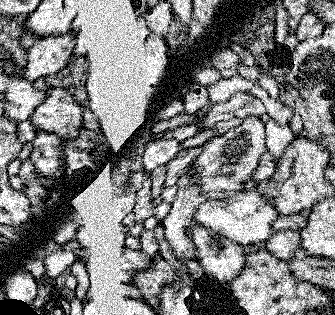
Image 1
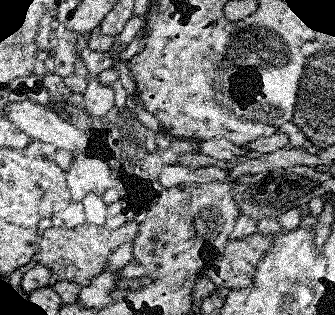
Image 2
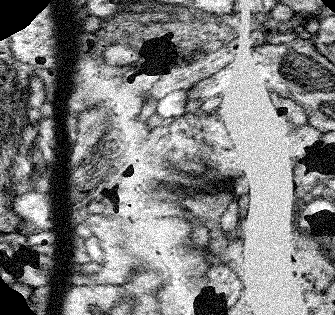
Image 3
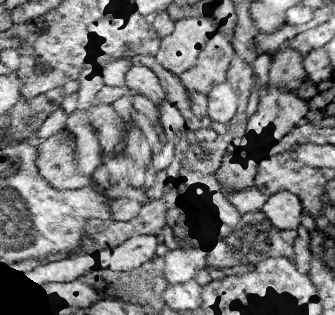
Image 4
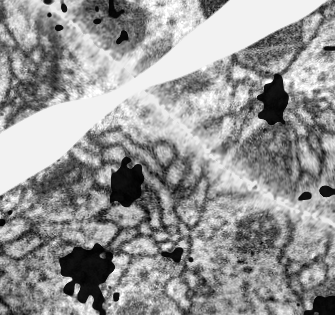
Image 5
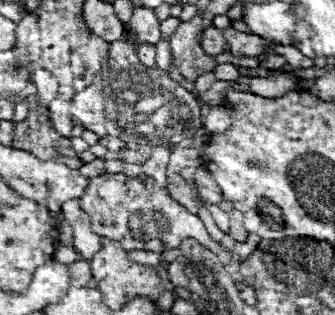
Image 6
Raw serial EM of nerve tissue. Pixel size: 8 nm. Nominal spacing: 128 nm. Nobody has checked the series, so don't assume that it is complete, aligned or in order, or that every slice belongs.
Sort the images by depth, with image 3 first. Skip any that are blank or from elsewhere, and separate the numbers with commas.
3, 4, 1, 6, 2, 5

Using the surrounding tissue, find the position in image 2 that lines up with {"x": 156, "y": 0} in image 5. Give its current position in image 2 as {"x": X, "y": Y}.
{"x": 243, "y": 37}

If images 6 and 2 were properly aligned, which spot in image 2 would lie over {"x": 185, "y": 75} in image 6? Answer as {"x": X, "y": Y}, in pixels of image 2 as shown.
{"x": 104, "y": 96}

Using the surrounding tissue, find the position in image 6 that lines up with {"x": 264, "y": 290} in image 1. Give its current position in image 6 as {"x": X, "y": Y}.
{"x": 14, "y": 249}

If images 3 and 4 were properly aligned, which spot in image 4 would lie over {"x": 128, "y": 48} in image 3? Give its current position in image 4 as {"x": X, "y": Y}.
{"x": 141, "y": 266}

